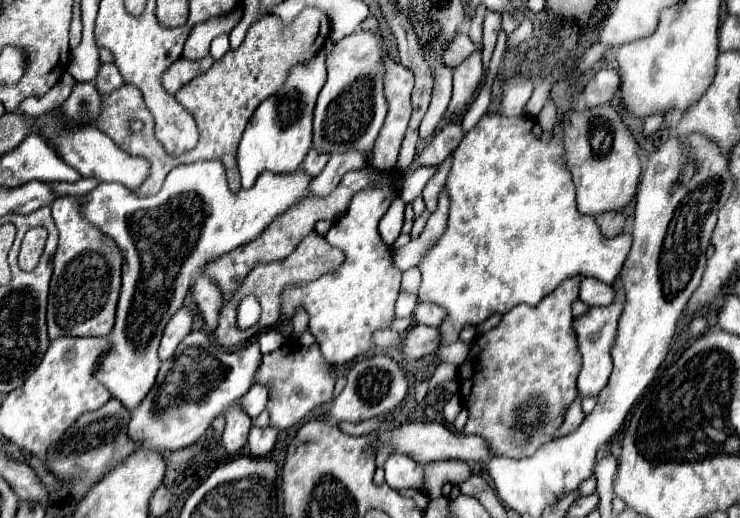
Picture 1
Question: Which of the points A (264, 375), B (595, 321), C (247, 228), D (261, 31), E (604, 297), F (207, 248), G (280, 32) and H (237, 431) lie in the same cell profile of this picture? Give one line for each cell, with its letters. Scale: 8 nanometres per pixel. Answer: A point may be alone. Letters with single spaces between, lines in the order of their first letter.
A
B
C F
D G
E
H

